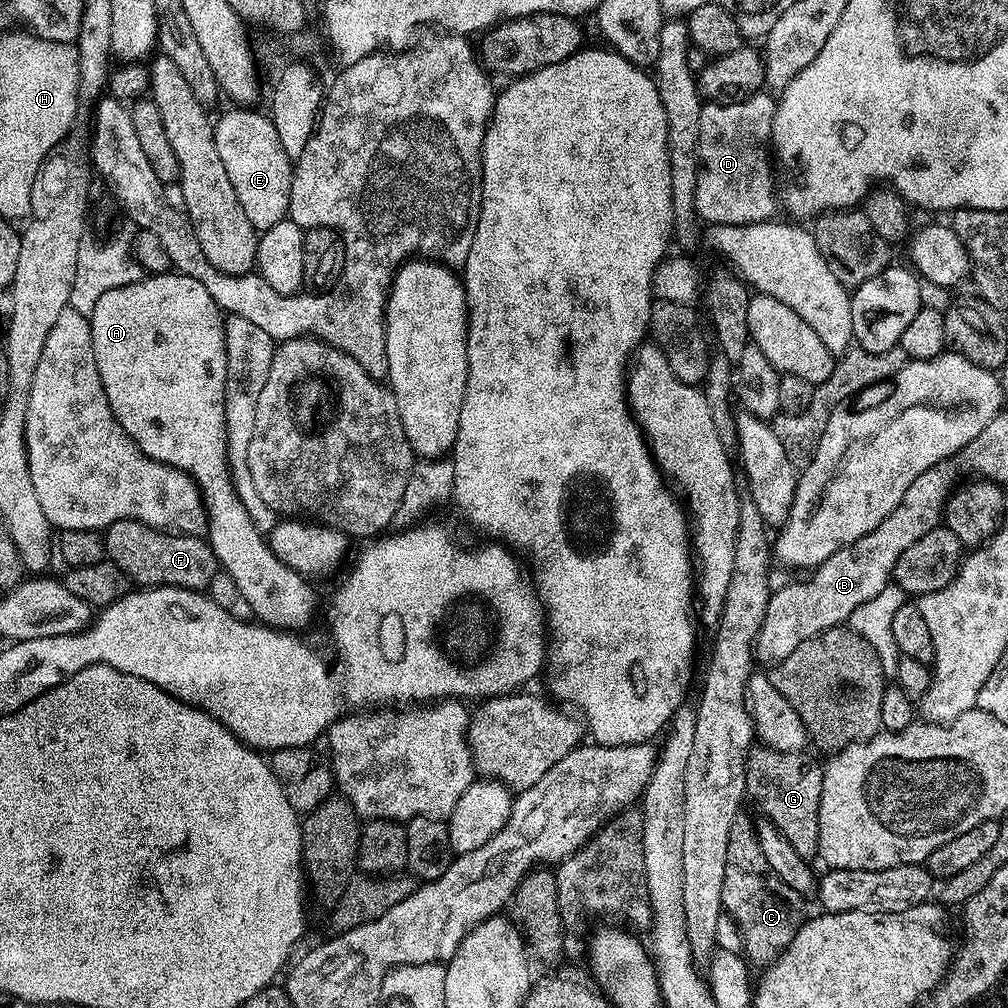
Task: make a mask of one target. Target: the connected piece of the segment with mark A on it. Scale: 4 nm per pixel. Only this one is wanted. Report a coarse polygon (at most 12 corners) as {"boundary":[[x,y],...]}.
{"boundary":[[175,270],[105,290],[122,430],[195,480],[216,563],[267,627],[312,620],[228,471],[226,342]]}

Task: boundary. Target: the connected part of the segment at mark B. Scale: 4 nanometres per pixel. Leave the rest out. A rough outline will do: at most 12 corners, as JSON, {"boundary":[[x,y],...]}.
{"boundary":[[956,472],[918,474],[870,534],[771,593],[754,656],[775,666],[889,587],[941,523]]}

